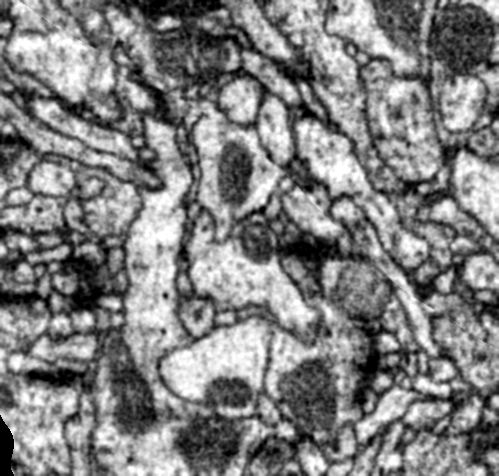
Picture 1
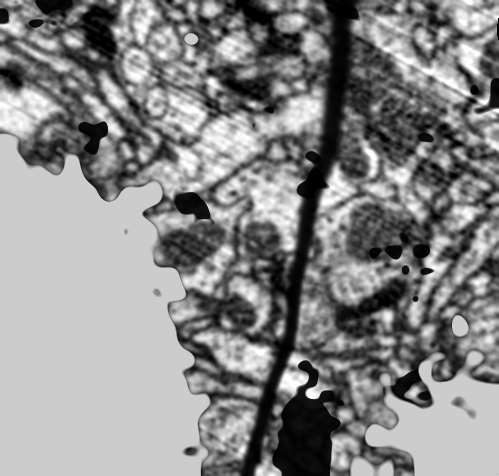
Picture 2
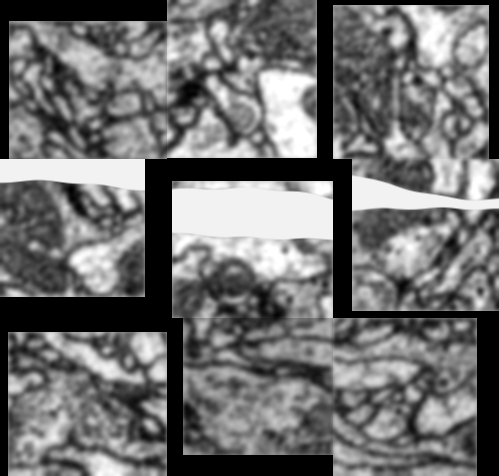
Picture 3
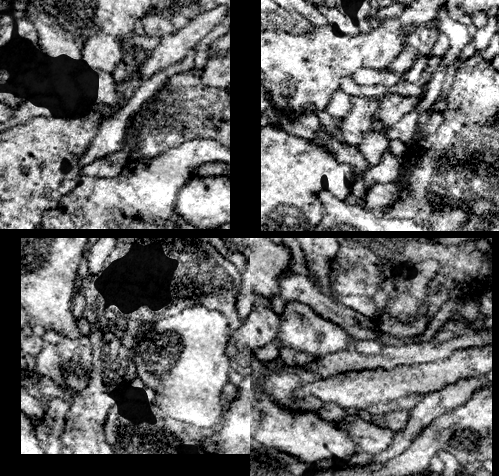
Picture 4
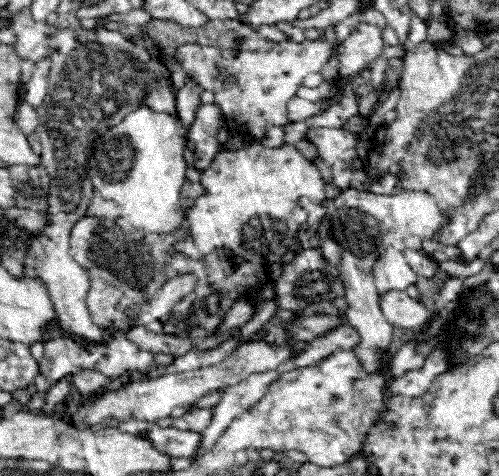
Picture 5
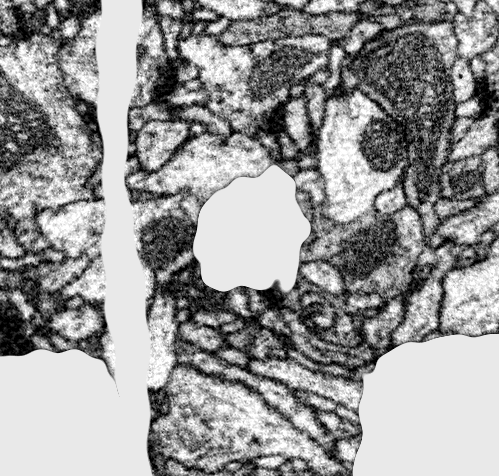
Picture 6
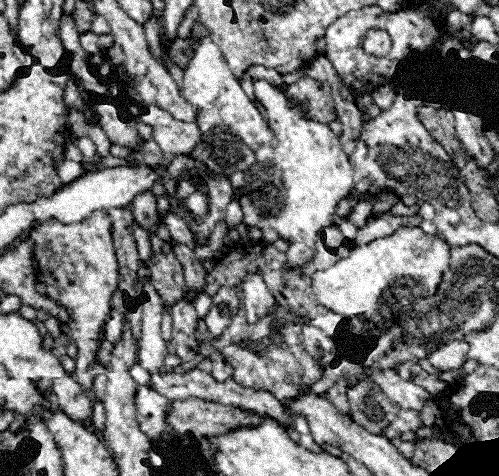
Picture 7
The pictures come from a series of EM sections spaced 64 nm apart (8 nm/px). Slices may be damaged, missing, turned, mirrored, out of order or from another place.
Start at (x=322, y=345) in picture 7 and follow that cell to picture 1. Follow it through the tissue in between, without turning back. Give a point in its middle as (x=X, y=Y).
(x=267, y=409)

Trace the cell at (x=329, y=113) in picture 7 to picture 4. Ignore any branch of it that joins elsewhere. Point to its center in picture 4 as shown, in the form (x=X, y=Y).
(x=375, y=144)

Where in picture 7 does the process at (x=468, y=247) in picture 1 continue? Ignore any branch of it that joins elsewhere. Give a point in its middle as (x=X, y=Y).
(x=125, y=353)

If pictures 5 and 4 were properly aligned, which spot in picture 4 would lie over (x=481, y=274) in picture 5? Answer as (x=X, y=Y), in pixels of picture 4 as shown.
(x=189, y=67)

